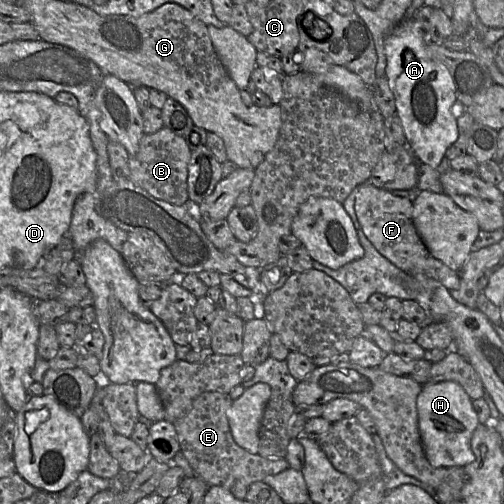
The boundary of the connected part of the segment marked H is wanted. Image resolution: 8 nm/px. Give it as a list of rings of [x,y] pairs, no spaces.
[[[454,381],[427,382],[416,402],[418,425],[425,455],[434,467],[464,467],[475,461],[471,438],[480,425],[472,399]]]

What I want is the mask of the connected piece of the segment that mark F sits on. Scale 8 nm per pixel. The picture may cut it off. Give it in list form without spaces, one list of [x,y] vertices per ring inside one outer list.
[[[366,181],[356,195],[354,210],[364,235],[377,251],[397,268],[408,275],[423,273],[441,282],[448,290],[459,288],[460,272],[452,270],[433,257],[417,232],[412,219],[411,200]]]

